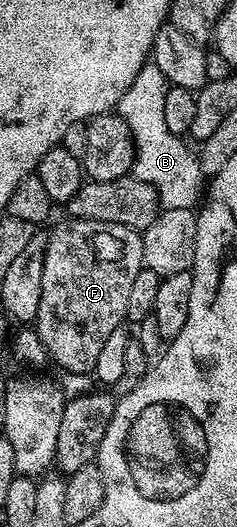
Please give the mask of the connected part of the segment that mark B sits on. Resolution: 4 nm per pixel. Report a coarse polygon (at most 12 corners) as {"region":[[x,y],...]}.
{"region":[[147,63],[119,99],[135,178],[163,208],[194,209],[206,179],[170,133],[169,86]]}

